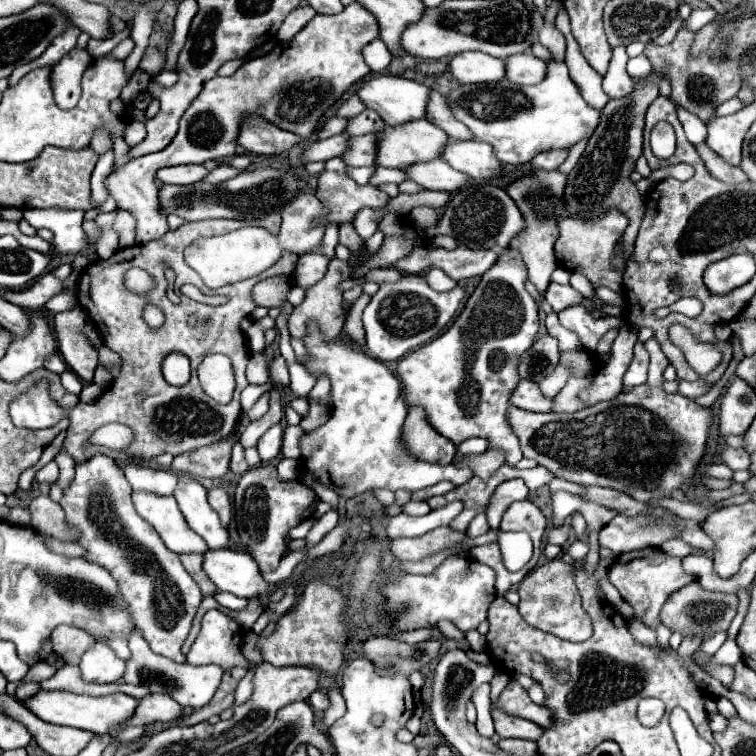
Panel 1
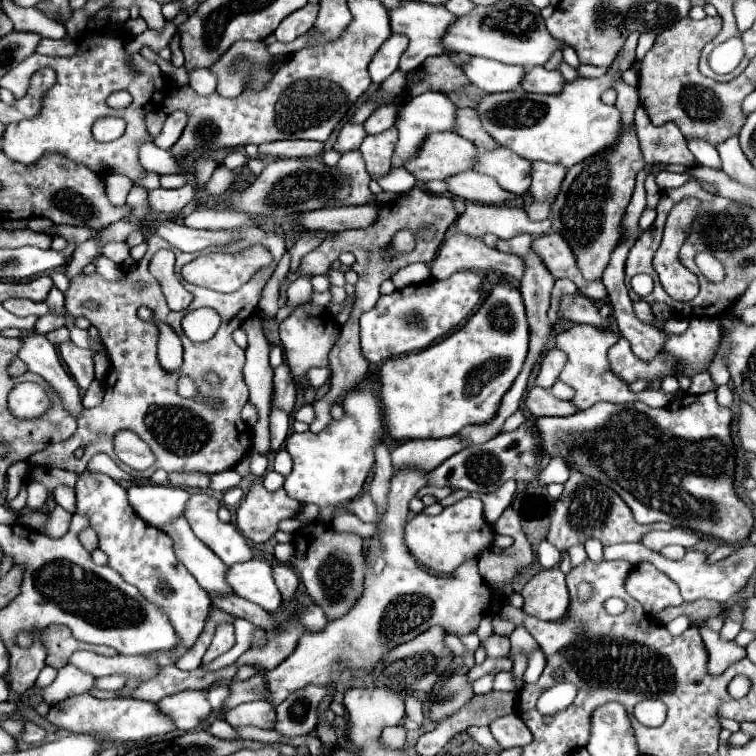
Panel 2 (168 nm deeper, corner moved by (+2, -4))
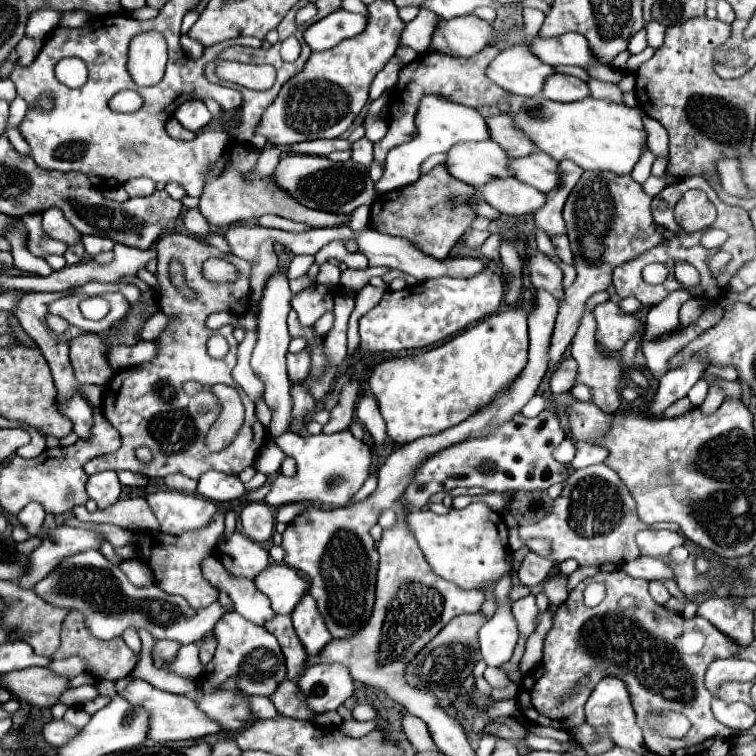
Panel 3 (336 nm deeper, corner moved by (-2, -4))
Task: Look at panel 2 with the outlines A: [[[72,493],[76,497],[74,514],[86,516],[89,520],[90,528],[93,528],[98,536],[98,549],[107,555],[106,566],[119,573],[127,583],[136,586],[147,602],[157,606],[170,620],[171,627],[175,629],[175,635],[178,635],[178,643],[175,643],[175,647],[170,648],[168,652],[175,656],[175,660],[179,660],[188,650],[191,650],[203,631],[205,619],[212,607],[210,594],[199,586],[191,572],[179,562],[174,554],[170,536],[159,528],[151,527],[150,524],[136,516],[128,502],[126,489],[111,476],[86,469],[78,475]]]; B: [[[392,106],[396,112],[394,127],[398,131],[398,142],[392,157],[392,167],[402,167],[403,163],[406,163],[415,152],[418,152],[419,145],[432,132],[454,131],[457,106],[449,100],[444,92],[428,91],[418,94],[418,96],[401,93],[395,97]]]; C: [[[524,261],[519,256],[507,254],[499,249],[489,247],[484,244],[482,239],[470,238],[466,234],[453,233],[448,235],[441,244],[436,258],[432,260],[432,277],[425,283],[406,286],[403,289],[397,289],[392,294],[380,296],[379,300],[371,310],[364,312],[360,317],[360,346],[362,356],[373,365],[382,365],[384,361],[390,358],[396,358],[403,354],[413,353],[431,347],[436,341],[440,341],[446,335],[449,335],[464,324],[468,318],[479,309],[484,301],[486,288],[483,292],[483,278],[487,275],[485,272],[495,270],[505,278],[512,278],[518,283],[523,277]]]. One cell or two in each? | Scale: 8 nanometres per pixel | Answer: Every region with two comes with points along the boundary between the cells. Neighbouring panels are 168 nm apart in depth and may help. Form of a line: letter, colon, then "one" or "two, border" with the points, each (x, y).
A: one
B: one
C: two, border (483, 274), (475, 270), (462, 270), (451, 274), (445, 279), (431, 278)

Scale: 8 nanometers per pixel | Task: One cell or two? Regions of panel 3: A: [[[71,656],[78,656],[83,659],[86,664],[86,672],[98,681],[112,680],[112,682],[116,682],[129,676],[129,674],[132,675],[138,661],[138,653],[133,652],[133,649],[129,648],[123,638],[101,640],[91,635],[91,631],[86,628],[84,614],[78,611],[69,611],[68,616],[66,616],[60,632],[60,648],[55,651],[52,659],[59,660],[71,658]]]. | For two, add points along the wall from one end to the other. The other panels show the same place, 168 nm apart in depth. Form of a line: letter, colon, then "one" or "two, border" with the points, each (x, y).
A: one

